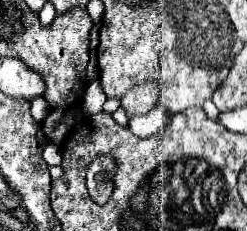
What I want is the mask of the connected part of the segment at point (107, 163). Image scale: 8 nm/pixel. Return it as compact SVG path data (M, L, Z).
M99 155L88 166L88 192L96 204L106 204L113 190L112 175L116 165L111 155Z

